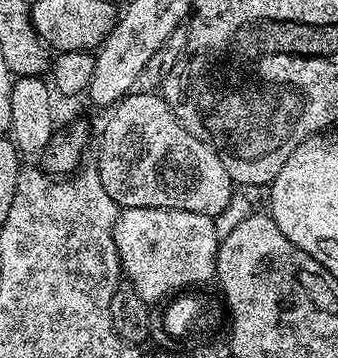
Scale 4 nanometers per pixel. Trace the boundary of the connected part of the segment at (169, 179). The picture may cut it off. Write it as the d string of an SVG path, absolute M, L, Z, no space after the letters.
M131 92L109 111L110 119L102 130L102 143L98 146L96 169L104 192L112 196L119 208L164 208L165 210L183 210L200 212L209 218L217 219L232 193L232 183L220 156L208 144L196 140L180 120L168 108L161 93L138 94Z

